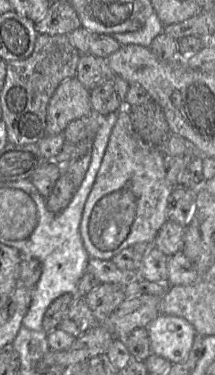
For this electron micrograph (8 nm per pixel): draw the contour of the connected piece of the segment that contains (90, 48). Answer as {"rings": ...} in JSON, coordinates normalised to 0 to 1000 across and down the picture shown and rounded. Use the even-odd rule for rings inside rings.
{"rings":[[[386,72],[321,88],[312,99],[377,147],[498,155],[563,125],[521,93],[437,88]]]}

